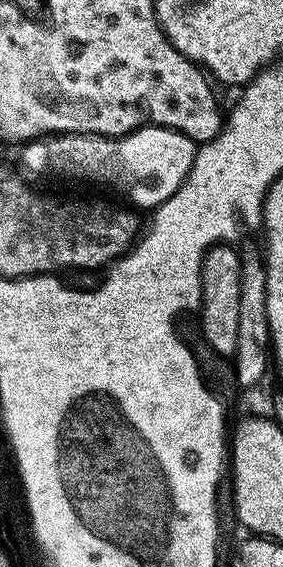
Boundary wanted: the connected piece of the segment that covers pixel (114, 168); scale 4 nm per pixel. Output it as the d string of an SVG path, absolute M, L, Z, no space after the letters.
M145 125L144 128L140 128L139 131L133 132L131 135L122 137L107 137L107 136L46 136L43 140L35 140L24 145L23 151L25 152L21 156L21 160L25 163L25 168L33 176L62 176L65 180L86 180L89 184L110 184L111 187L121 190L129 194L133 205L136 209L147 210L147 212L153 212L161 208L170 201L171 198L178 193L178 191L188 183L188 180L192 177L195 170L194 162L199 151L199 146L194 143L193 140L187 138L182 132L177 132L171 128L155 127L153 125Z

